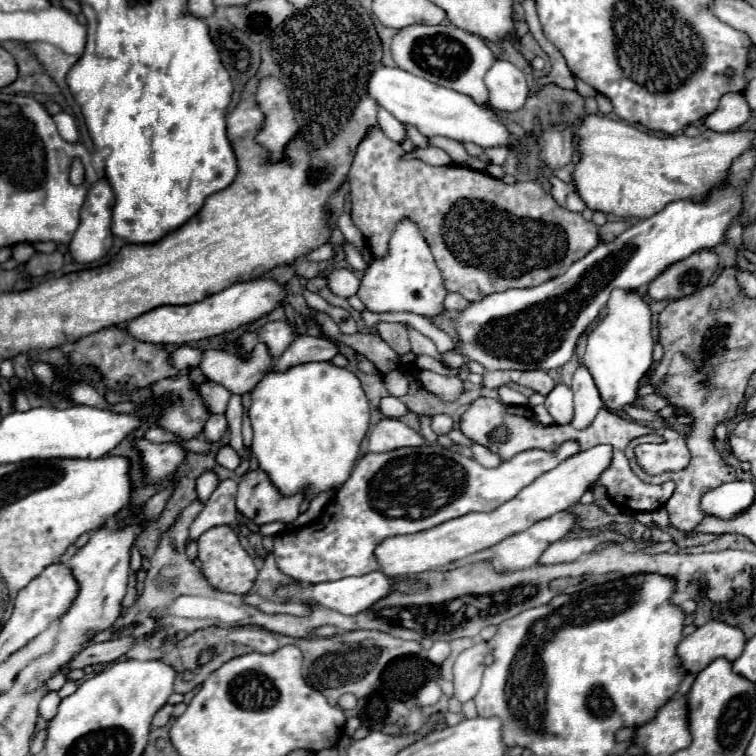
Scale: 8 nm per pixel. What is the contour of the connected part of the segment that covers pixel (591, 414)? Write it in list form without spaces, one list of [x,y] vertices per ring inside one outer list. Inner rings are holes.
[[[581,366],[575,372],[571,390],[575,396],[575,418],[573,418],[571,426],[577,430],[583,430],[595,420],[597,412],[603,406],[599,390],[597,390],[597,386],[595,386],[595,382],[593,382],[593,378],[585,366]]]

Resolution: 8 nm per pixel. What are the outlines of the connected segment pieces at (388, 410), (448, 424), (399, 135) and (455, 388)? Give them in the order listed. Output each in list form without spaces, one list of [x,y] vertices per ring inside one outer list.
[[[387,396],[381,399],[380,410],[385,417],[391,418],[399,418],[409,412],[408,408],[399,398],[392,396]]]
[[[445,414],[431,416],[431,430],[433,430],[435,434],[447,434],[451,428],[453,428],[451,416],[445,416]]]
[[[385,108],[379,110],[379,128],[383,130],[383,134],[391,140],[395,140],[397,144],[401,144],[403,140],[407,140],[407,130],[405,126],[395,118],[391,116],[391,112],[387,112]]]
[[[421,370],[419,378],[423,382],[423,388],[443,400],[457,400],[463,392],[463,382],[455,376],[437,376],[429,370]]]

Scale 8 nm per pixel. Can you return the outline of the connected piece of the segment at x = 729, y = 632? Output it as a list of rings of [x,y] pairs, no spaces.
[[[709,620],[693,634],[685,636],[677,646],[677,656],[685,672],[697,674],[717,658],[737,660],[743,652],[745,636],[739,628],[727,626],[717,620]]]

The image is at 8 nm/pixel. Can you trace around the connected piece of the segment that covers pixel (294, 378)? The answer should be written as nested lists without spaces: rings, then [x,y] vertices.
[[[307,362],[291,366],[285,372],[271,370],[251,392],[249,420],[253,426],[251,454],[255,454],[261,470],[265,470],[271,482],[281,494],[289,496],[305,490],[305,498],[311,500],[317,492],[341,486],[357,460],[359,444],[369,428],[369,406],[367,396],[359,378],[347,368],[339,368],[331,362]]]

